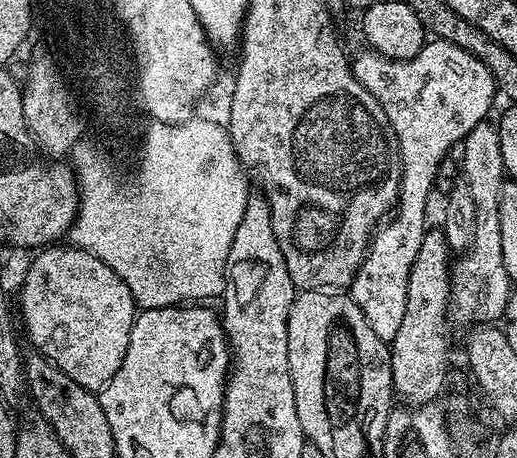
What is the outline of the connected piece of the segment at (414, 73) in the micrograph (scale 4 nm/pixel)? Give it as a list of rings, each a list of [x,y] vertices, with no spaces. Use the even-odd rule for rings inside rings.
[[[425,41],[423,48],[405,62],[382,56],[371,48],[365,51],[365,54],[351,59],[352,75],[366,87],[370,96],[374,96],[374,100],[378,100],[378,104],[382,104],[382,112],[386,112],[386,120],[390,120],[396,133],[400,145],[400,201],[396,203],[391,217],[373,233],[364,262],[352,277],[350,296],[354,304],[362,308],[362,316],[366,316],[366,324],[370,324],[374,336],[390,344],[394,336],[398,336],[398,327],[402,325],[402,316],[406,312],[406,280],[410,280],[414,256],[418,256],[418,248],[422,248],[428,197],[434,194],[439,165],[453,153],[451,150],[455,142],[456,145],[463,143],[464,137],[489,117],[488,109],[492,101],[498,98],[498,91],[494,76],[490,76],[490,68],[486,68],[482,60],[470,56],[470,52],[458,48],[453,42]]]

